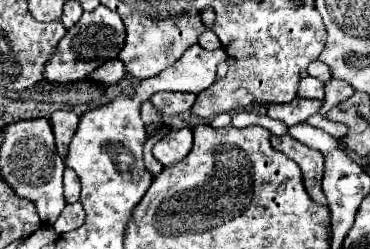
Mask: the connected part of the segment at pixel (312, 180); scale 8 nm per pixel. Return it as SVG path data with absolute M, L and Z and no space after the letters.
M282 135L282 137L272 137L272 147L280 153L284 153L286 157L290 157L292 161L298 163L298 167L302 169L302 177L304 177L304 185L308 195L320 203L326 205L326 195L322 191L322 177L324 177L324 155L318 149L310 149L304 143L292 139L290 135Z

